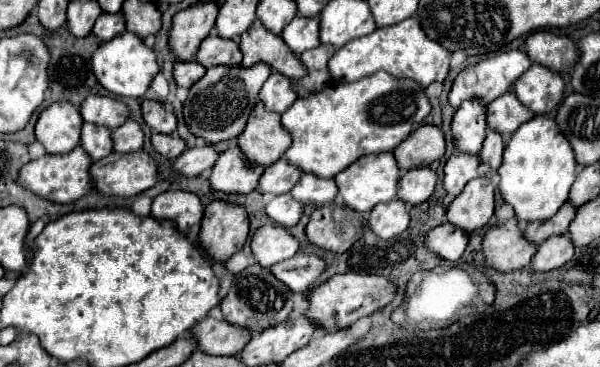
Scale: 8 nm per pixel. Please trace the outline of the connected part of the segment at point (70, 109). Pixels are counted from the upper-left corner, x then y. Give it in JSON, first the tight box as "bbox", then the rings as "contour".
{"bbox":[36,102,84,154],"contour":[[[70,102],[50,104],[36,122],[36,138],[44,144],[48,154],[72,152],[80,142],[82,124],[84,120],[80,118],[78,106]]]}

